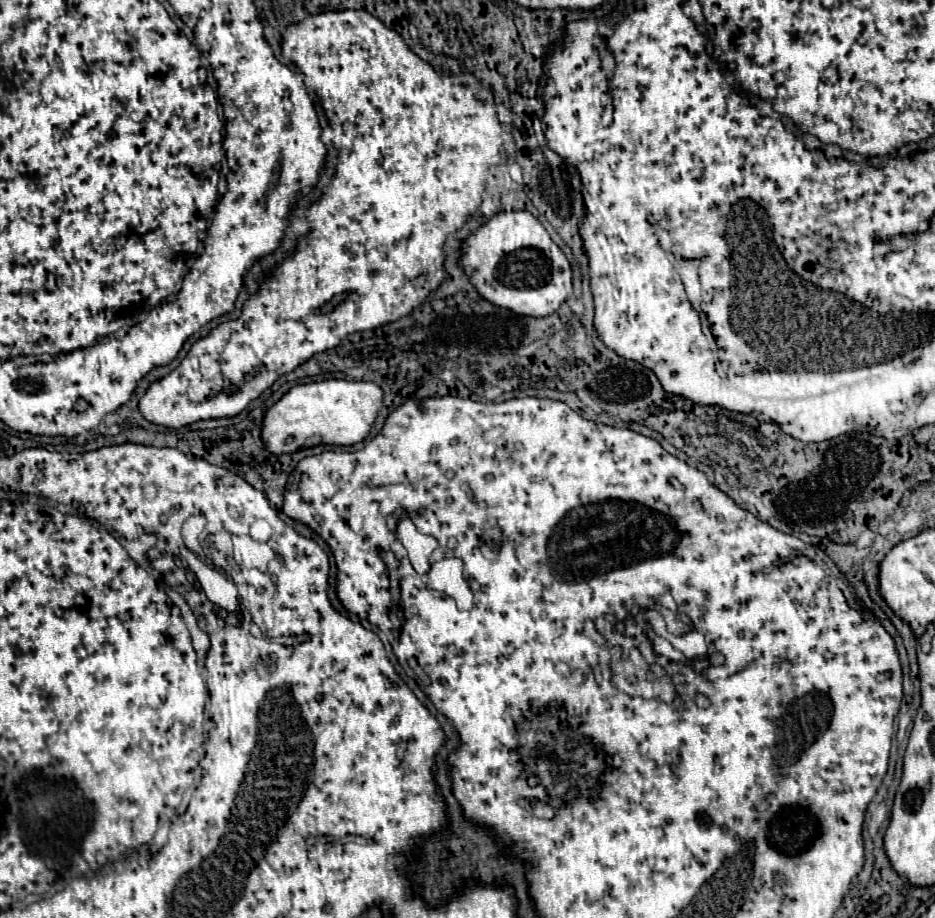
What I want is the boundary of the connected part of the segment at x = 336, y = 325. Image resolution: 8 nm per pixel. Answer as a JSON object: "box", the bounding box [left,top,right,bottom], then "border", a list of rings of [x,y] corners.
{"box":[139,10,505,428],"border":[[[339,10],[339,12],[321,12],[315,16],[307,16],[305,20],[291,24],[285,30],[285,34],[281,36],[281,50],[305,74],[307,84],[311,84],[311,88],[321,100],[321,106],[325,110],[325,116],[333,132],[333,144],[337,148],[337,168],[335,168],[333,180],[327,186],[327,190],[321,194],[321,198],[307,208],[307,232],[297,240],[295,250],[281,264],[277,264],[271,270],[271,274],[265,276],[261,288],[243,304],[241,316],[237,320],[221,322],[205,338],[199,338],[191,346],[183,362],[173,372],[153,382],[147,388],[147,392],[139,398],[139,412],[145,416],[145,420],[153,424],[167,426],[167,428],[181,428],[197,420],[233,418],[241,414],[251,400],[259,398],[269,386],[273,386],[273,382],[281,374],[289,374],[291,370],[307,362],[313,354],[335,348],[353,332],[375,330],[383,324],[395,322],[397,318],[409,316],[415,308],[419,308],[427,300],[431,292],[435,292],[441,286],[441,282],[447,280],[447,272],[443,266],[445,240],[449,234],[461,230],[465,222],[479,210],[489,172],[497,164],[505,162],[505,140],[503,140],[499,116],[491,114],[485,108],[485,104],[469,92],[467,86],[457,84],[453,76],[435,70],[429,62],[421,60],[415,52],[411,52],[409,46],[403,42],[403,38],[395,30],[387,28],[377,16],[365,10]]]}

